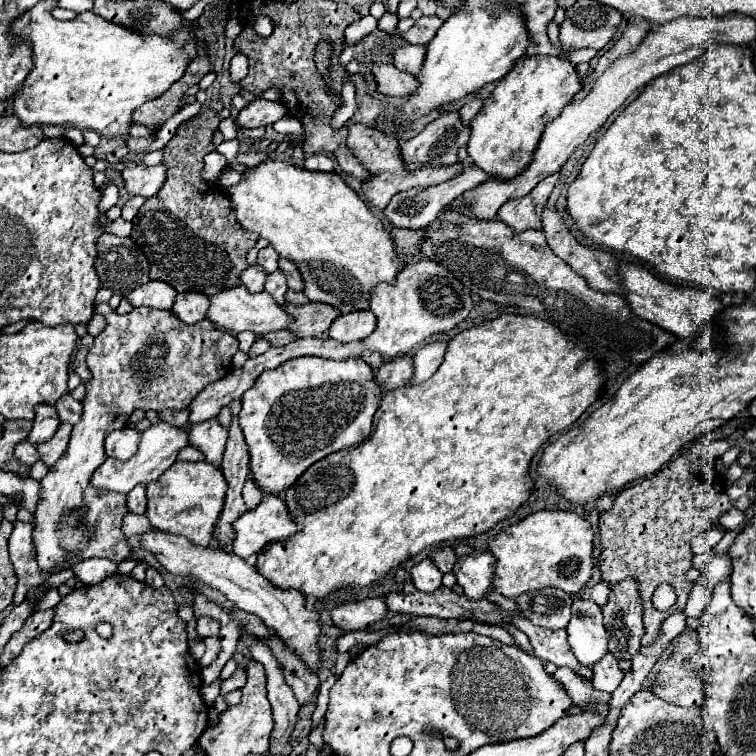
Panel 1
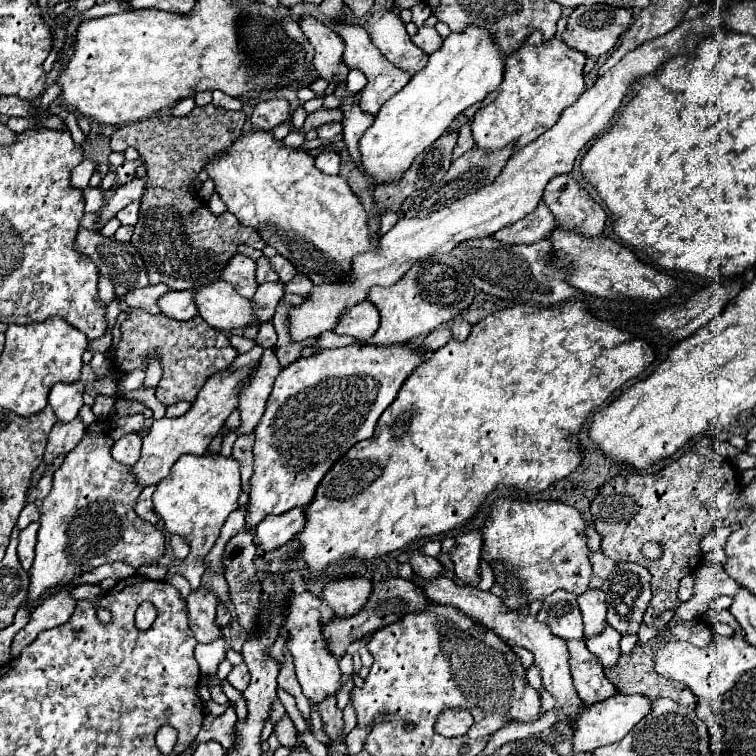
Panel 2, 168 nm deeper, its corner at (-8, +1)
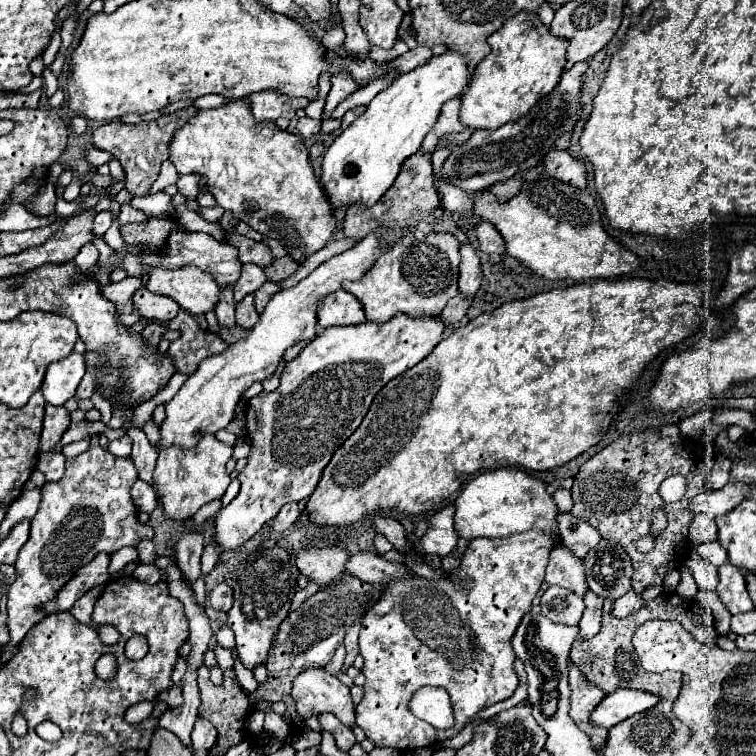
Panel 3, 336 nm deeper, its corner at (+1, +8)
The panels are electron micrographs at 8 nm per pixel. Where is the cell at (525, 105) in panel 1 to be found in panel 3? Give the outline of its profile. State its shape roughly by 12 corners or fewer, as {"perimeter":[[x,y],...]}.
{"perimeter":[[519,11],[487,43],[461,123],[497,129],[555,89],[567,39]]}

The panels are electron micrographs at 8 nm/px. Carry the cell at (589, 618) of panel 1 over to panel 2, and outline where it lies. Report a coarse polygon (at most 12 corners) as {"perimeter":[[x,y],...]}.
{"perimeter":[[602,590],[578,596],[584,638],[598,636],[606,626]]}

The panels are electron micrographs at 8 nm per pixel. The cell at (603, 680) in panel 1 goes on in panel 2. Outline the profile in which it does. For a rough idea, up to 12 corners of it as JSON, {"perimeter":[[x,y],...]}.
{"perimeter":[[606,626],[586,646],[604,668],[620,658],[620,634]]}

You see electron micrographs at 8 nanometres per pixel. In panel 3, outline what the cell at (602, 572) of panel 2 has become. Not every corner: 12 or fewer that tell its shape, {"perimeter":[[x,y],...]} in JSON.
{"perimeter":[[557,513],[561,541],[585,557],[601,541],[597,529],[571,513]]}

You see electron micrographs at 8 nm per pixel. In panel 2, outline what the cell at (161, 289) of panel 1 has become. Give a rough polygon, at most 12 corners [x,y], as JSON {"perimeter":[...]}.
{"perimeter":[[150,284],[124,296],[130,308],[158,314],[168,284]]}

